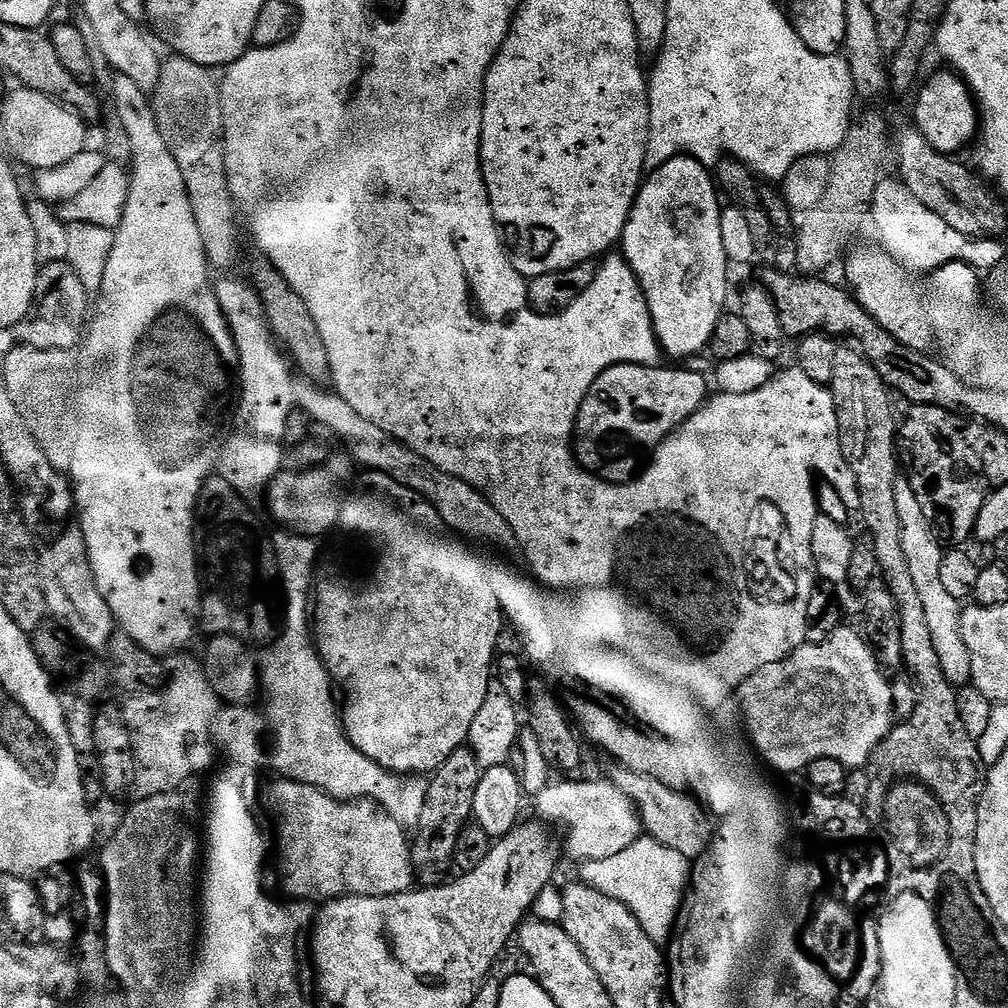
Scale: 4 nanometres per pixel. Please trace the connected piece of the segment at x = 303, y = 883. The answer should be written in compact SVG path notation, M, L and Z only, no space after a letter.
M273 779L273 784L264 792L264 808L272 819L272 828L276 831L276 844L274 840L274 856L280 859L280 884L289 892L291 899L296 902L327 902L329 900L341 900L344 896L393 896L410 892L414 887L414 869L412 866L412 849L410 836L406 829L381 806L372 800L336 800L328 796L322 790L318 790L309 784L303 784L297 780Z

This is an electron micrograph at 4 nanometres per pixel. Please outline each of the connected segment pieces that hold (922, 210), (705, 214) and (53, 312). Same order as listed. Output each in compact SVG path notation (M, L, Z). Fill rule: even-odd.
M881 179L874 190L871 219L876 220L883 247L893 258L913 273L933 271L950 261L964 261L977 270L993 268L1003 256L1006 248L992 238L969 238L954 230L938 214L934 214L908 189L907 184L899 179ZM897 180L897 181L896 181ZM916 271L916 272L915 272Z
M692 154L675 156L641 183L622 237L623 259L634 270L644 291L659 347L672 356L692 356L703 348L705 351L712 343L714 326L724 315L724 303L728 300L730 261L722 247L721 193L713 173L709 169L707 172L696 158Z
M63 260L45 264L36 273L36 285L30 310L14 331L21 345L29 348L62 348L72 350L81 343L90 316L90 299L81 279Z

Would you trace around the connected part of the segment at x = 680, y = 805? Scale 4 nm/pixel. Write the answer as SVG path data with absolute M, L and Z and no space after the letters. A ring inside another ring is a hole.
M619 766L613 767L610 779L626 798L632 800L632 805L638 810L643 831L649 837L662 842L664 848L678 850L680 856L689 862L699 860L710 846L714 831L714 820L707 808L699 799L688 796L687 791L679 792L670 786L662 786L658 778L649 778L646 774L634 774L634 770L626 770Z

